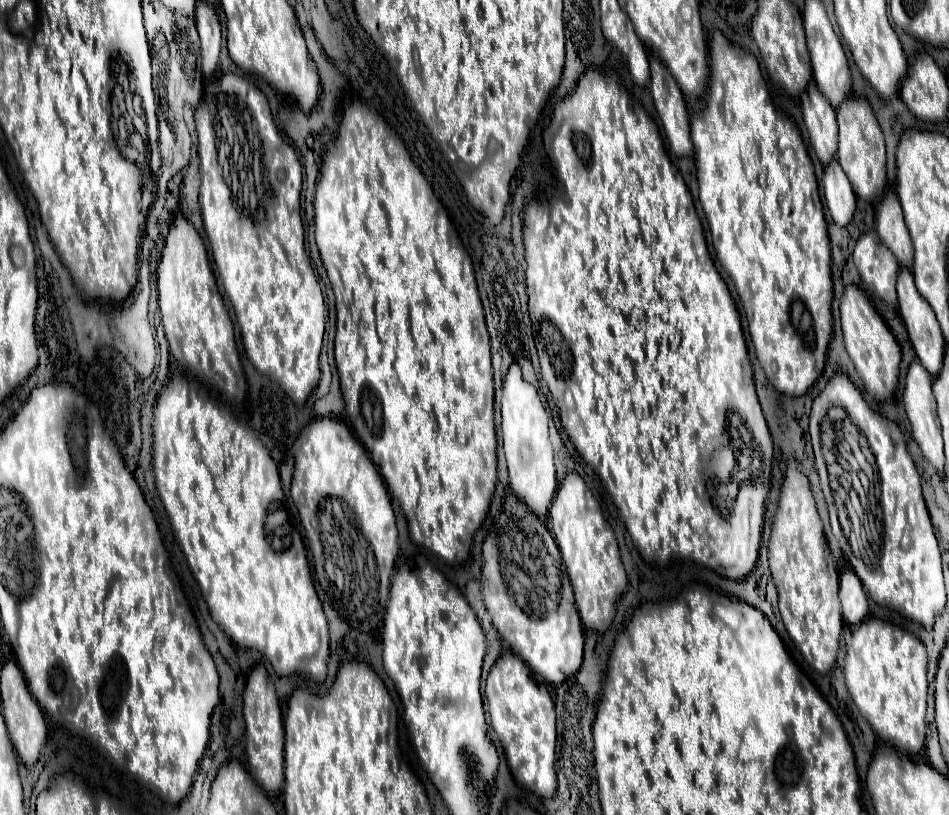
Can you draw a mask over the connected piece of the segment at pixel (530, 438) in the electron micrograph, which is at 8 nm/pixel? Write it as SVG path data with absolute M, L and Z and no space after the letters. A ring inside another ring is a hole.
M512 364L508 374L504 376L502 388L502 446L506 454L506 464L510 472L510 490L514 496L520 496L524 504L540 518L546 520L552 498L558 490L554 456L548 438L548 414L544 404L532 384L528 384L518 364Z

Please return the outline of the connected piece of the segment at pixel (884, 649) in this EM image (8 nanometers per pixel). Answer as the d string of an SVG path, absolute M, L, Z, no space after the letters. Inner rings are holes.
M868 618L852 630L844 664L846 688L872 730L906 756L920 754L926 742L926 666L924 644L896 624Z

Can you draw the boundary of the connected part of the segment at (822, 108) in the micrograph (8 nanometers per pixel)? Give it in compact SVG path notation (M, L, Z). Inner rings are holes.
M810 84L800 100L810 144L822 166L828 166L836 158L836 144L838 144L836 112L828 104L828 100L820 94L816 84Z

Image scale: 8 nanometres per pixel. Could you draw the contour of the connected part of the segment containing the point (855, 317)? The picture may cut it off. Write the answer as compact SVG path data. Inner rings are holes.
M848 286L844 290L842 302L840 302L840 314L842 314L844 344L854 362L858 376L864 382L866 392L872 394L874 400L878 402L894 398L898 388L898 372L900 372L900 356L902 356L894 334L890 332L886 322L880 318L880 314L870 306L868 298L856 286Z

